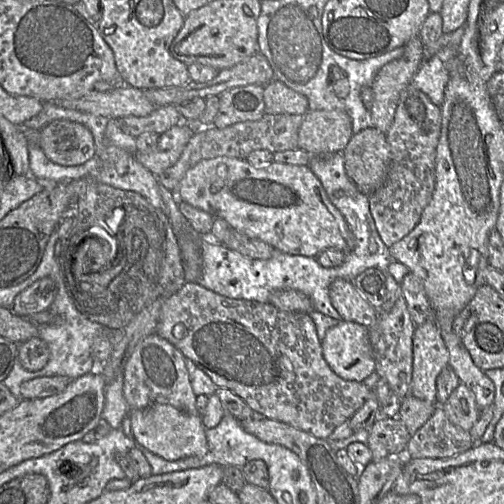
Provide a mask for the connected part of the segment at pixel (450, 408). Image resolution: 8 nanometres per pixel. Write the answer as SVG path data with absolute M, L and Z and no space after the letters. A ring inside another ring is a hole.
M463 383L452 392L442 406L448 419L463 430L472 429L480 414L474 393Z

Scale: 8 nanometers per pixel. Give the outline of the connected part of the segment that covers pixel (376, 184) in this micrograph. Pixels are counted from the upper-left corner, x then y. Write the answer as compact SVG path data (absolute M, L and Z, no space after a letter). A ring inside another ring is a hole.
M376 127L354 134L342 151L347 176L364 195L372 195L384 183L391 162L387 136Z

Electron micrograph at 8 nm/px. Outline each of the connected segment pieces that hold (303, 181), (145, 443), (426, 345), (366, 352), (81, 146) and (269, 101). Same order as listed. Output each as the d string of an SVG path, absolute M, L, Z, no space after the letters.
M217 157L203 160L188 170L177 194L180 201L203 210L214 218L224 219L234 230L259 239L285 254L317 259L326 250L337 249L346 253L355 245L354 236L345 218L333 205L309 166L272 162L256 167L245 159Z
M152 404L144 409L131 410L132 431L137 447L143 447L168 461L204 456L208 452L206 428L201 415L189 415L169 404Z
M435 319L417 326L413 336L413 373L410 394L421 400L436 403L436 381L439 374L449 366L449 354Z
M340 321L322 341L323 357L332 371L347 381L363 382L375 371L369 329L351 321Z
M54 120L44 126L38 145L52 162L62 166L79 166L96 156L89 129L70 120Z
M279 81L264 86L263 99L267 114L305 115L308 112L306 96Z

